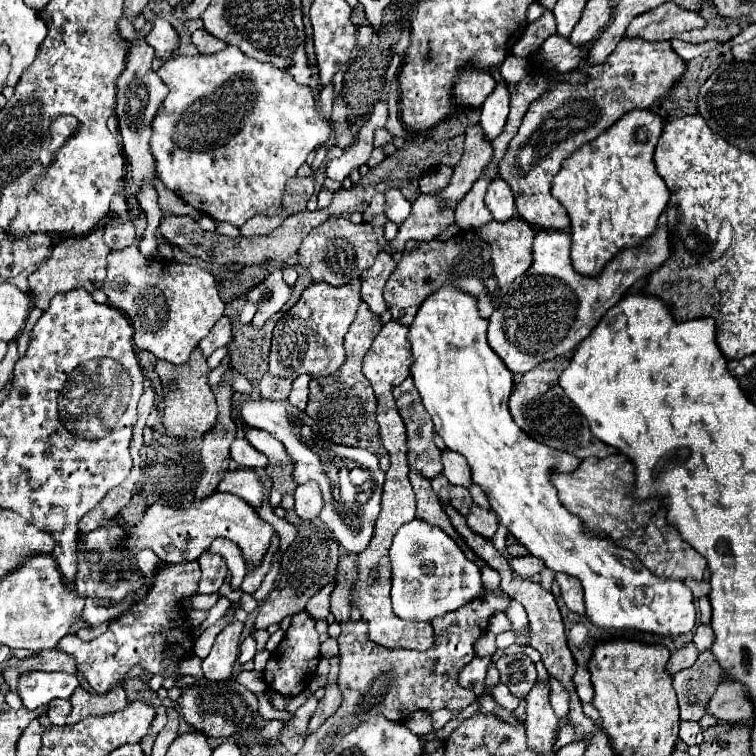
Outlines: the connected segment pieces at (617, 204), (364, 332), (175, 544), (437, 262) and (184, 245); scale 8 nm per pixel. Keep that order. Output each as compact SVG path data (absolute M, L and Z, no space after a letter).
M630 111L626 117L618 119L602 137L586 143L574 155L570 155L558 175L552 181L552 195L566 207L570 217L570 257L572 267L584 277L596 277L602 273L606 263L622 249L638 245L644 237L648 237L658 223L660 213L668 203L668 187L662 177L656 173L652 155L656 141L662 133L662 117L652 111Z
M360 301L358 313L354 323L350 325L350 331L346 333L344 339L344 349L346 349L346 361L338 369L338 373L332 373L330 377L316 377L310 381L310 401L306 407L306 413L316 421L322 437L326 441L334 441L338 445L346 447L358 447L366 449L370 453L380 455L380 469L386 471L390 467L388 453L380 441L378 435L378 423L376 423L376 395L372 391L370 381L362 375L362 357L370 349L374 337L382 329L382 321L378 315L370 313L370 307Z
M216 491L208 499L200 503L190 503L184 509L174 509L166 505L152 505L138 525L128 527L128 547L134 551L140 549L152 549L162 561L166 563L182 563L182 561L196 561L208 545L214 541L214 537L224 537L234 541L240 549L246 561L252 561L256 565L262 563L262 557L266 555L270 547L270 539L274 535L274 529L264 523L252 505L246 505L242 497L234 497L230 493Z
M518 217L506 223L490 221L478 229L460 231L448 241L434 239L430 243L418 243L412 251L404 251L384 287L384 299L392 311L392 319L410 325L422 301L444 285L456 285L456 289L470 293L476 299L480 317L490 319L494 309L502 305L510 283L530 269L534 235L532 225Z
M324 209L316 211L300 211L298 215L290 215L278 229L274 229L268 235L256 235L256 237L226 237L216 231L204 231L192 217L178 217L178 215L162 215L160 221L160 233L166 237L172 245L184 249L186 253L200 257L204 261L212 263L242 263L242 265L256 265L256 263L284 263L290 255L294 255L300 247L300 239L304 239L310 229L320 225L324 219Z

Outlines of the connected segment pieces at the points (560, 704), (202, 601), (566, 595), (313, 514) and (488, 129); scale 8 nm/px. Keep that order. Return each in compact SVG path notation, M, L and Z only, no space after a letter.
M550 677L550 687L552 687L552 691L550 691L552 709L554 709L554 713L556 713L558 719L564 719L566 713L568 713L568 695L564 693L560 681L556 681L556 679L552 679L552 677Z
M196 593L190 599L190 603L192 603L194 609L204 609L204 611L210 609L216 601L218 601L218 593L212 593L212 595L200 595L200 593Z
M556 573L554 581L560 585L562 589L562 599L566 603L566 607L574 613L584 613L584 591L582 585L576 577L570 577L566 573Z
M308 481L306 485L298 485L296 493L294 493L294 499L296 499L294 511L298 513L300 519L314 521L320 515L322 493L320 493L316 481Z
M504 81L496 83L496 89L486 97L484 105L482 105L482 117L480 117L480 125L484 129L484 135L494 141L508 117L508 103L510 103L510 91L508 85Z

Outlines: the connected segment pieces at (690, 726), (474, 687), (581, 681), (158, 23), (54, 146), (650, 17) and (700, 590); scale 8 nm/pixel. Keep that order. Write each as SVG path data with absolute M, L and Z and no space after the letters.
M682 721L680 723L680 739L688 745L688 747L692 747L692 745L696 745L696 735L700 733L700 727L694 723L694 721Z
M474 657L468 665L464 665L464 667L460 669L460 673L458 673L458 683L462 683L464 689L474 691L476 695L482 695L488 665L490 665L490 659L486 659L486 657Z
M578 667L576 675L574 675L574 685L576 685L576 693L580 697L582 703L590 703L594 697L594 689L592 689L592 681L590 681L590 673L586 667Z
M154 15L148 19L152 23L152 31L148 33L146 37L146 43L150 47L154 47L156 51L156 57L166 57L170 55L168 51L172 51L176 47L176 41L178 41L178 33L176 29L166 21L162 19L160 15Z
M60 115L58 119L54 119L52 127L50 127L50 131L52 131L50 151L56 153L68 141L68 137L76 131L76 127L78 127L78 119L72 115Z
M662 3L660 7L638 15L626 29L626 39L646 39L646 41L664 41L670 39L672 33L684 33L690 29L700 29L706 25L706 19L674 3Z
M686 579L686 585L690 587L694 599L700 599L700 597L704 597L704 595L710 593L710 583L708 583L708 581L700 581L700 583L696 583L696 581L692 581L692 579Z

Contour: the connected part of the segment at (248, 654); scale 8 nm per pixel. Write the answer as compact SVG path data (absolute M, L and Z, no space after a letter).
M246 637L240 645L240 655L238 655L240 665L244 665L246 661L252 661L254 653L256 653L256 641L254 641L254 637Z

